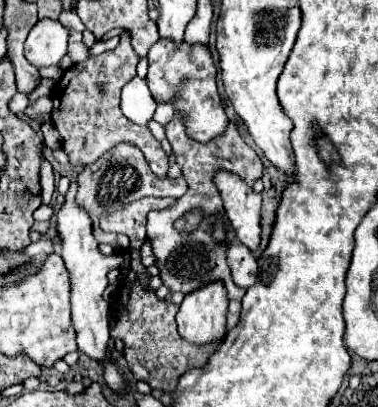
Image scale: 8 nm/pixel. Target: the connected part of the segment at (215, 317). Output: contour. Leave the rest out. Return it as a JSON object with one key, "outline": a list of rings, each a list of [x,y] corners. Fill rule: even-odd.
{"outline":[[[222,283],[200,287],[184,297],[176,315],[178,333],[192,345],[220,343],[226,335],[226,289]]]}

